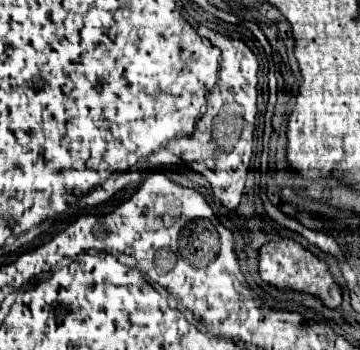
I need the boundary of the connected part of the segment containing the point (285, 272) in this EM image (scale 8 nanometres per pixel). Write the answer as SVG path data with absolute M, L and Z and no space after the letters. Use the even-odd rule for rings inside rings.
M278 239L278 241L270 241L262 245L258 265L260 265L260 277L268 285L276 285L280 289L298 289L298 291L314 293L324 301L326 307L332 307L332 309L340 307L342 303L342 289L332 279L328 263L318 259L312 251L304 249L294 239Z

